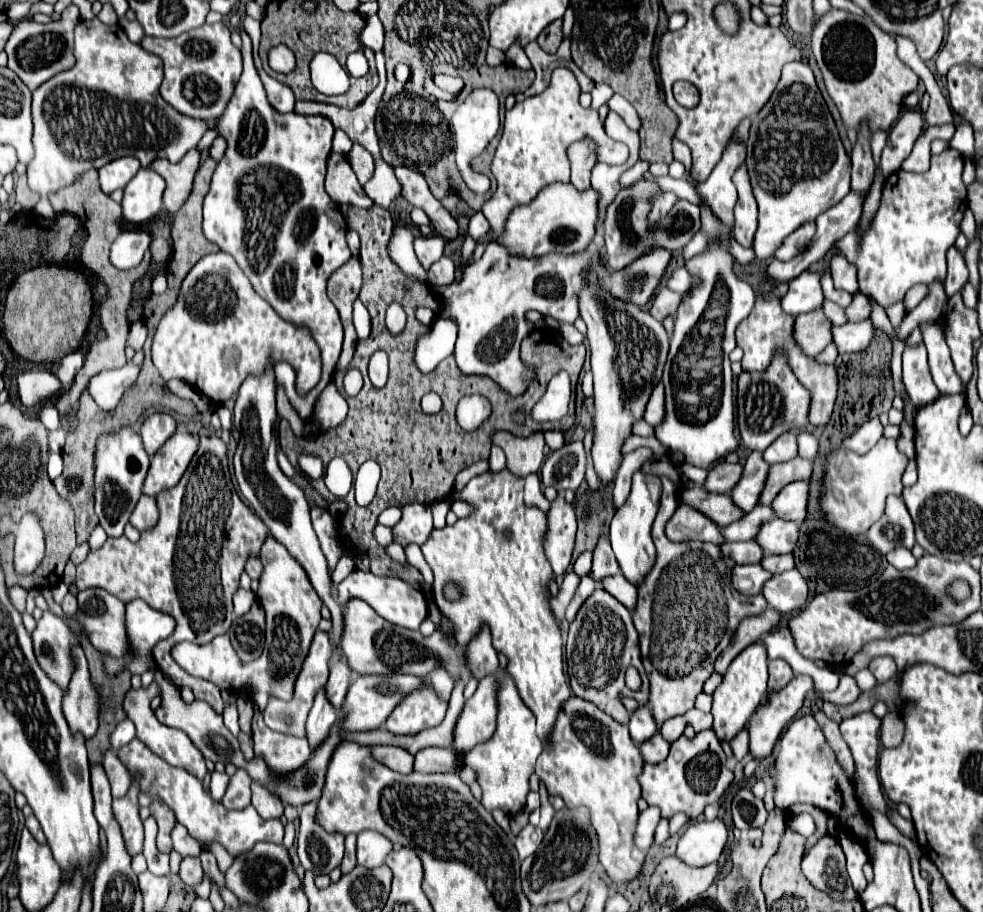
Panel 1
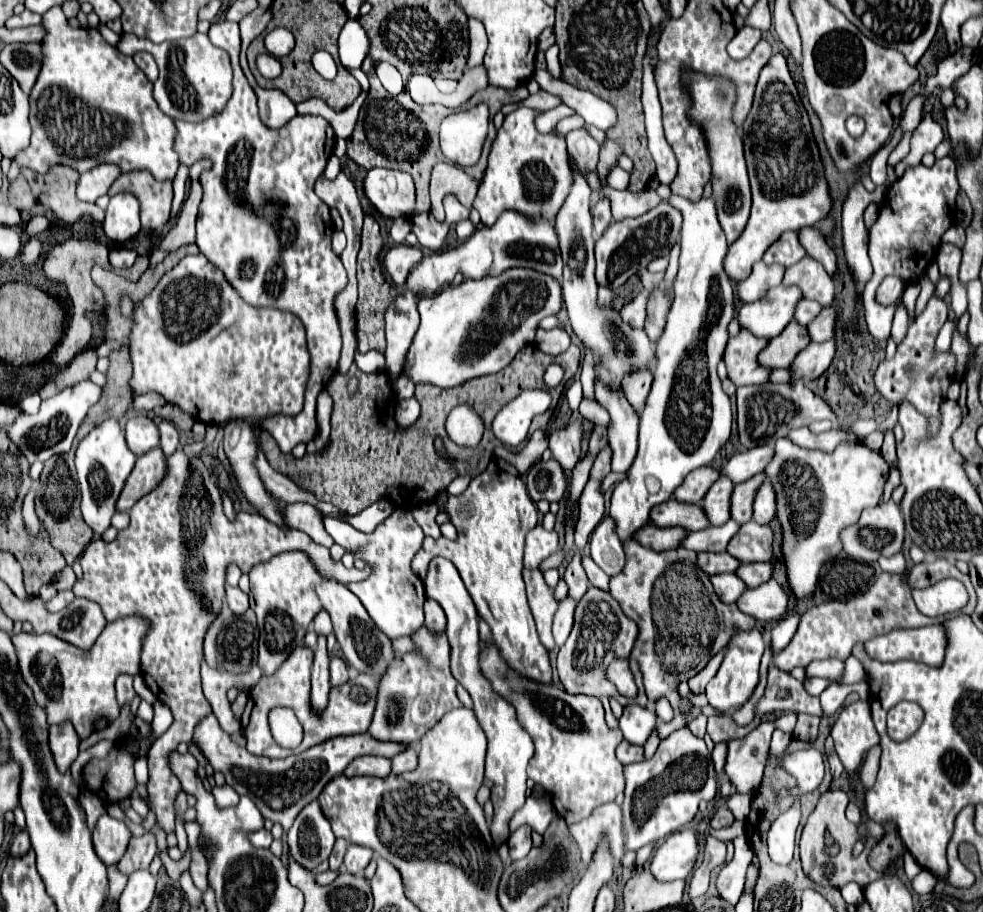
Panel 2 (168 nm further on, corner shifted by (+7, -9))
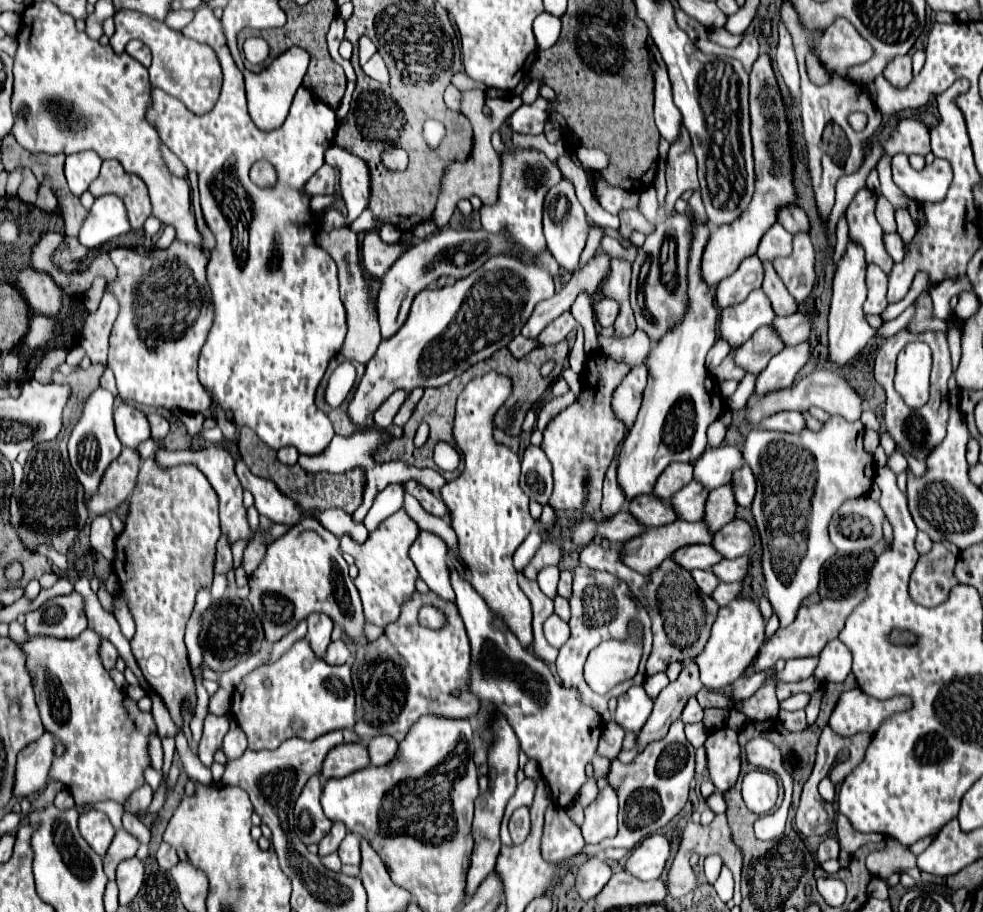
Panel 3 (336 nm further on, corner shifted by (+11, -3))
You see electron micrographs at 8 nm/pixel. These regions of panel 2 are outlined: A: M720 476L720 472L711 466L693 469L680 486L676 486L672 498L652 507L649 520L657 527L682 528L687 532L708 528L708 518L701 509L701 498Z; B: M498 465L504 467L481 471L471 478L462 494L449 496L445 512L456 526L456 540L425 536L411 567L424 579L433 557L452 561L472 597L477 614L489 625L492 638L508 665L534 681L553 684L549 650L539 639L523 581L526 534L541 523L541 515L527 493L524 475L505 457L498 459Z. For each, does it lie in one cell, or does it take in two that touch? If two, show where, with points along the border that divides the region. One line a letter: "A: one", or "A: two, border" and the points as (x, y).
A: two, border (672, 498), (681, 502), (700, 505)
B: one

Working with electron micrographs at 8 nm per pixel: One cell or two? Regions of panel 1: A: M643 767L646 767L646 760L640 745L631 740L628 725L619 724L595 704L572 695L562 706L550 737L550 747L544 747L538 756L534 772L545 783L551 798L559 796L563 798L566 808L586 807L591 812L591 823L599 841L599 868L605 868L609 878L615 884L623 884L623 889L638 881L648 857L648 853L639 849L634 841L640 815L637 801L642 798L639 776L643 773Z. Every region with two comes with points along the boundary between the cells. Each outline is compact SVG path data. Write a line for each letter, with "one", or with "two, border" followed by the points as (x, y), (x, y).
A: one

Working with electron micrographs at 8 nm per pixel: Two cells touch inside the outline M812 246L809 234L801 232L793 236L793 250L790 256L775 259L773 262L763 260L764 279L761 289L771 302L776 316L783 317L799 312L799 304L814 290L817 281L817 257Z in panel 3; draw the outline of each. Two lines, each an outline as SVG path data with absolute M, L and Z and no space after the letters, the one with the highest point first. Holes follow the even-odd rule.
M801 232L793 236L791 255L773 261L776 274L798 304L810 296L817 281L817 257L812 246L809 234Z
M763 260L764 279L761 289L772 304L776 316L783 317L799 312L799 304L784 286L773 267L773 262Z

